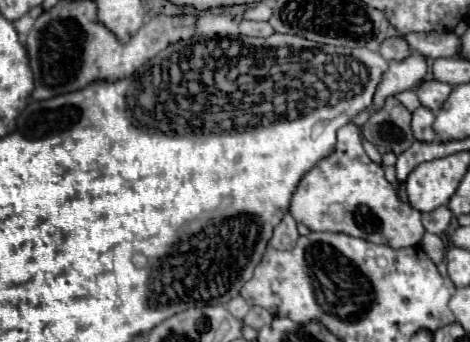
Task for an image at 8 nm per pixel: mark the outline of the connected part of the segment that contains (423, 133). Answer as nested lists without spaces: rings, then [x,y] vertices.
[[[424,106],[414,110],[414,114],[412,114],[412,130],[414,130],[416,140],[420,140],[420,142],[436,142],[438,134],[434,134],[432,124],[434,124],[432,110],[426,110]]]

